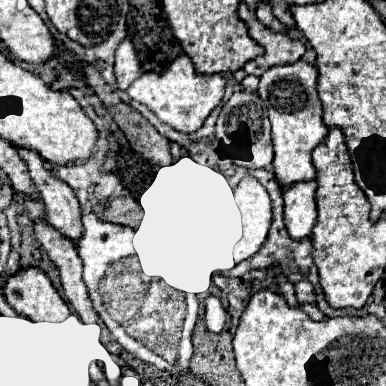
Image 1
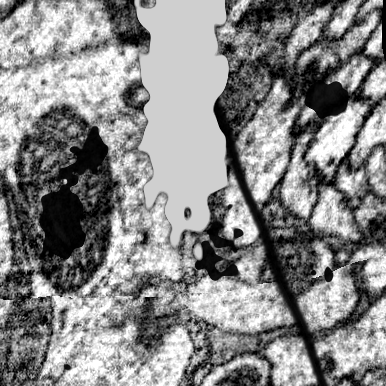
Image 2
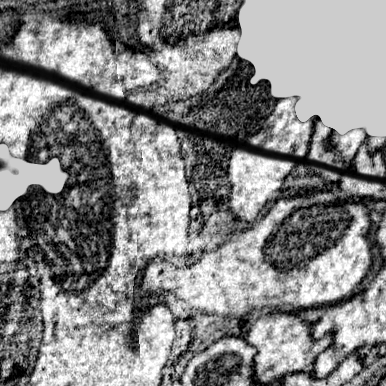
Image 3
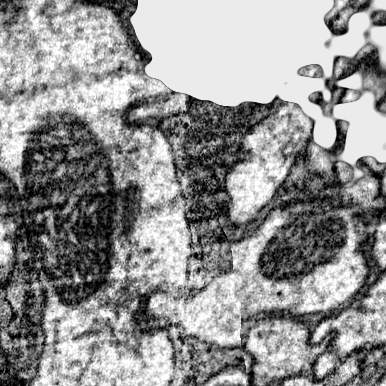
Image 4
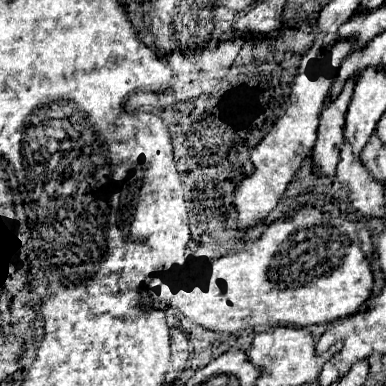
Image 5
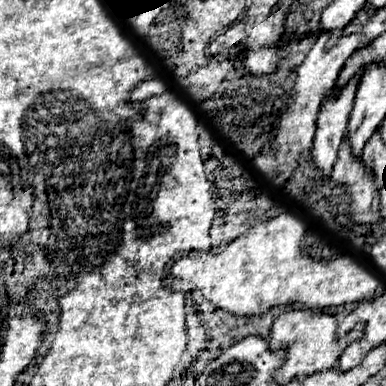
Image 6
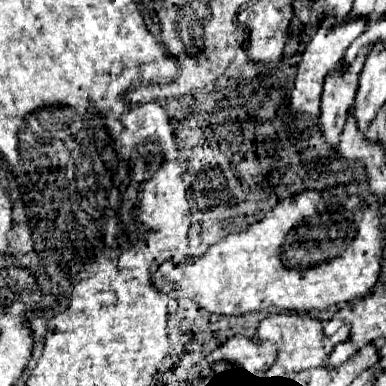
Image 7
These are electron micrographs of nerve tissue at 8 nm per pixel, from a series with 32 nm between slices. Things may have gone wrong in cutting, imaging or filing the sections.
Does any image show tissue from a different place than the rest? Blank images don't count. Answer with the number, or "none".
1

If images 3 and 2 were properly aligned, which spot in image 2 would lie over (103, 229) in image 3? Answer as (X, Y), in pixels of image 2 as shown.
(99, 225)

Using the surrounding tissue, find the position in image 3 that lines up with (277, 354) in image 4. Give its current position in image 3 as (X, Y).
(281, 347)

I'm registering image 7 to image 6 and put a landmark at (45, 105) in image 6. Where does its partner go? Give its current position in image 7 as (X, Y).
(42, 120)

